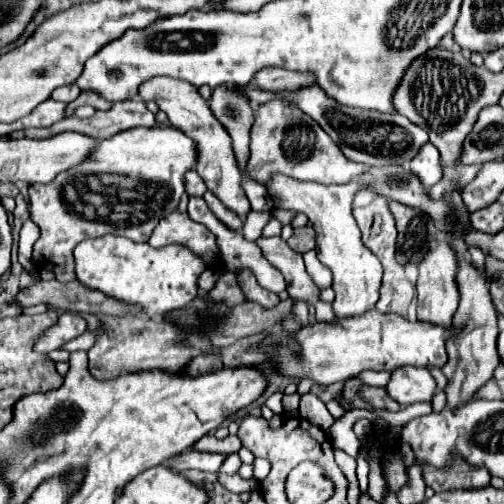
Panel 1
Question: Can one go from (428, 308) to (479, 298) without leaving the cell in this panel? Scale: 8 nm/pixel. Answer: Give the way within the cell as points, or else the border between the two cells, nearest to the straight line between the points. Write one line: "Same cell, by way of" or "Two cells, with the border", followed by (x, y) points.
Two cells, with the border (448, 239), (458, 258), (458, 274), (456, 279), (460, 290), (460, 302), (453, 316), (452, 325)

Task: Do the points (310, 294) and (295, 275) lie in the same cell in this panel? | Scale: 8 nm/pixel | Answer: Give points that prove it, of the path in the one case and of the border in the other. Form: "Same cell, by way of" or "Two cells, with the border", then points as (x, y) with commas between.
Same cell, by way of (308, 288)

